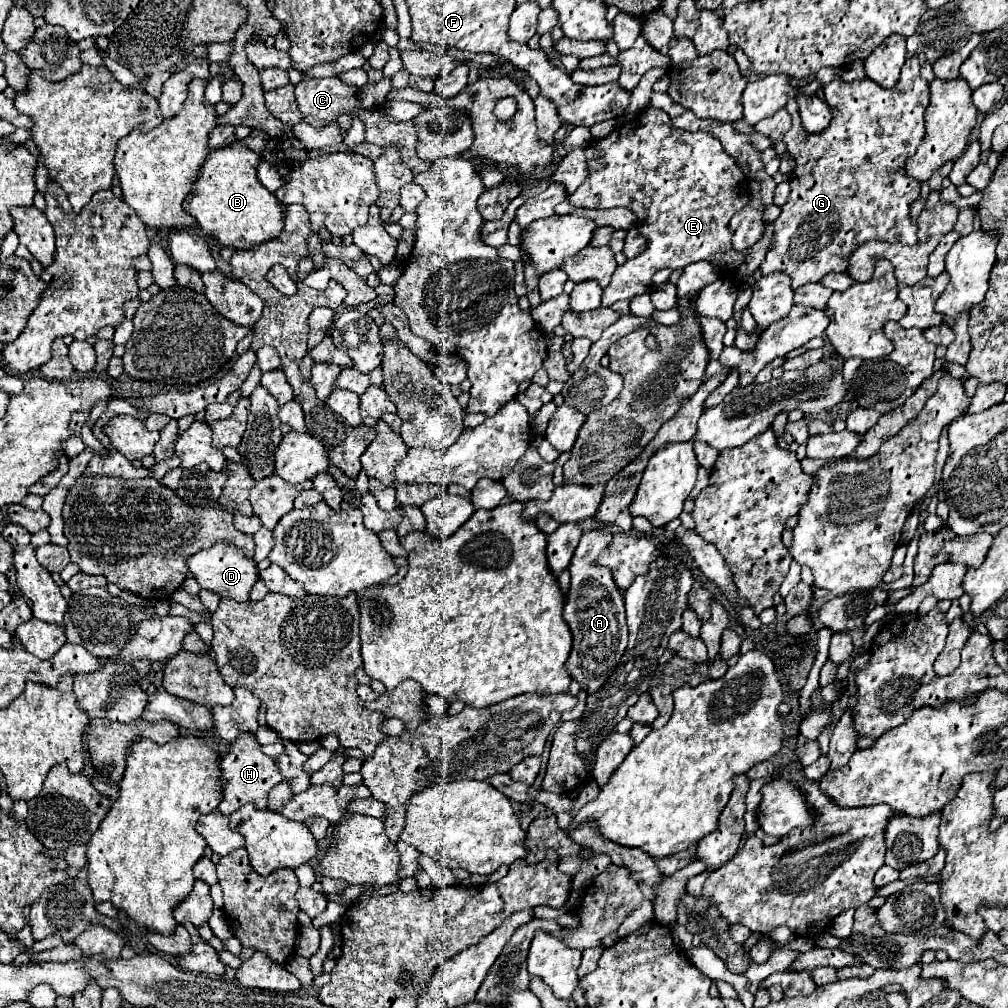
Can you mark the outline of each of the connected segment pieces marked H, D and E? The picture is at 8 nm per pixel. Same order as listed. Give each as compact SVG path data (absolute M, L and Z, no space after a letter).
M242 733L230 747L228 755L222 757L220 761L220 771L222 771L222 783L224 783L224 795L218 805L218 811L224 815L234 813L246 803L256 805L258 809L266 809L268 803L268 793L274 785L286 781L284 775L280 773L278 761L262 753L262 745L258 745L258 739L252 733Z
M216 543L210 549L194 553L192 557L188 557L188 569L202 589L214 591L220 597L230 597L234 601L248 601L250 589L258 579L256 563L248 561L244 553L240 553L240 549L228 543Z
M650 107L644 113L636 115L634 119L618 125L606 139L594 141L594 145L584 149L584 155L588 161L590 175L574 193L568 195L568 201L576 207L590 207L590 209L628 207L636 215L636 225L640 235L646 237L646 249L634 259L628 259L624 265L620 265L614 271L612 281L602 295L604 307L610 307L614 301L630 301L636 295L650 293L652 277L660 269L676 271L694 261L708 261L714 267L718 267L720 277L728 281L736 281L740 285L748 275L754 275L754 271L760 267L764 253L772 243L774 225L772 223L766 225L762 239L752 249L736 251L730 247L728 221L734 213L738 213L750 203L750 189L742 167L736 163L732 155L728 155L722 149L716 137L702 131L690 133L678 129L670 123L670 117L662 109Z

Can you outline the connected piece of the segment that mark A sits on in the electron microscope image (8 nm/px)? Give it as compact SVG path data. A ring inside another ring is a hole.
M590 529L582 535L574 557L568 565L570 571L570 589L564 605L564 619L572 631L574 643L572 653L566 661L566 671L572 679L580 683L580 687L592 695L596 693L606 679L616 669L620 657L624 655L628 643L628 625L624 611L624 595L620 593L612 569L598 565L600 553L612 543L612 535L600 529Z

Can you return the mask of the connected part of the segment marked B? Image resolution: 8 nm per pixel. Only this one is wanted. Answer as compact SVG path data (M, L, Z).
M234 143L226 149L208 153L202 165L200 177L192 187L192 195L186 203L188 213L196 219L206 241L234 251L254 249L270 239L276 239L284 227L286 205L280 203L256 177L256 165L260 157L246 145Z

